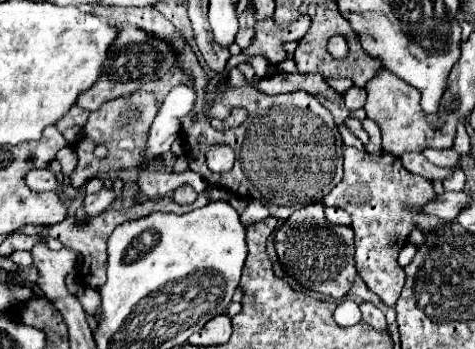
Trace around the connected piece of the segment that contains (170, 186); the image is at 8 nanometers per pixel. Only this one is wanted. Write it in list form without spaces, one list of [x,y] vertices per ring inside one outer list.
[[[143,166],[143,172],[139,174],[139,180],[137,180],[139,192],[145,198],[163,198],[165,194],[175,192],[183,184],[193,186],[197,192],[203,192],[207,188],[207,182],[190,169],[182,173],[147,172]]]

